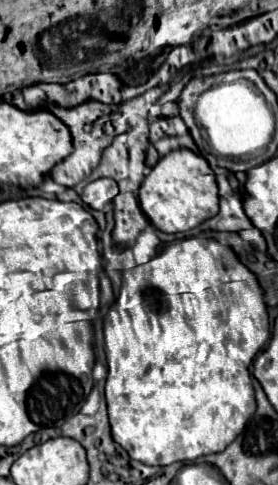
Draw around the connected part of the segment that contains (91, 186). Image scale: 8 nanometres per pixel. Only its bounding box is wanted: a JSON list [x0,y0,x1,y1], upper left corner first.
[81,178,119,210]

